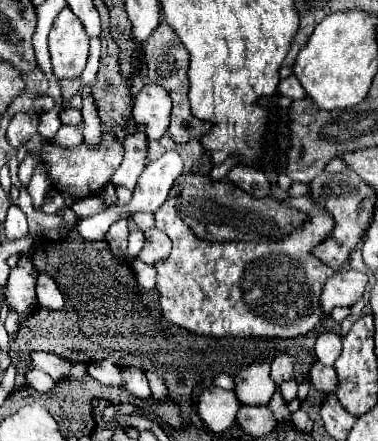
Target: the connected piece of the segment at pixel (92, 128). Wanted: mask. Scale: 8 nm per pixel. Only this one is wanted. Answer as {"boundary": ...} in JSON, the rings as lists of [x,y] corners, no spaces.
{"boundary":[[[89,90],[81,92],[83,96],[83,120],[85,120],[85,128],[83,128],[83,136],[85,136],[85,144],[89,146],[97,146],[101,140],[101,122],[97,118],[93,100],[89,98]]]}

